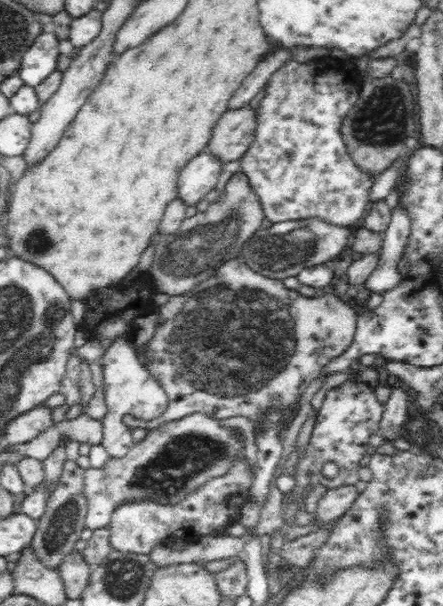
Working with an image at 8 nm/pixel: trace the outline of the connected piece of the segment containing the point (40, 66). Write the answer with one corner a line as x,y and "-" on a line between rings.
43,32
24,53
16,74
25,85
37,87
50,74
56,71
58,64
60,40
56,33

